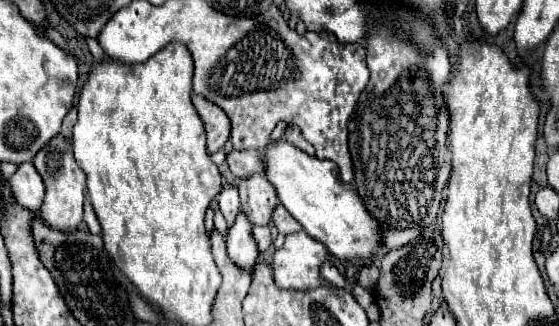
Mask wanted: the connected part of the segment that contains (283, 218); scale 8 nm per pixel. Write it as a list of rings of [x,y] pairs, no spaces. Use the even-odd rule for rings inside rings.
[[[278,205],[278,207],[274,209],[272,221],[274,221],[274,225],[278,227],[280,233],[286,233],[286,235],[288,235],[288,233],[298,233],[298,231],[302,231],[302,225],[286,211],[284,205]]]

